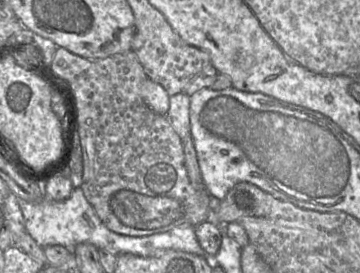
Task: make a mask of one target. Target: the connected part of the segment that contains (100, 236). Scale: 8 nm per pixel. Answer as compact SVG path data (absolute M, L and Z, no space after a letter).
M74 188L70 197L64 201L44 199L33 203L19 200L19 203L26 230L42 247L61 245L73 249L78 244L88 243L97 247L99 251L106 251L117 256L127 253L140 257L151 257L167 250L182 251L198 256L205 255L196 238L195 227L193 226L178 227L166 232L141 237L120 235L110 231L101 222L80 188Z

